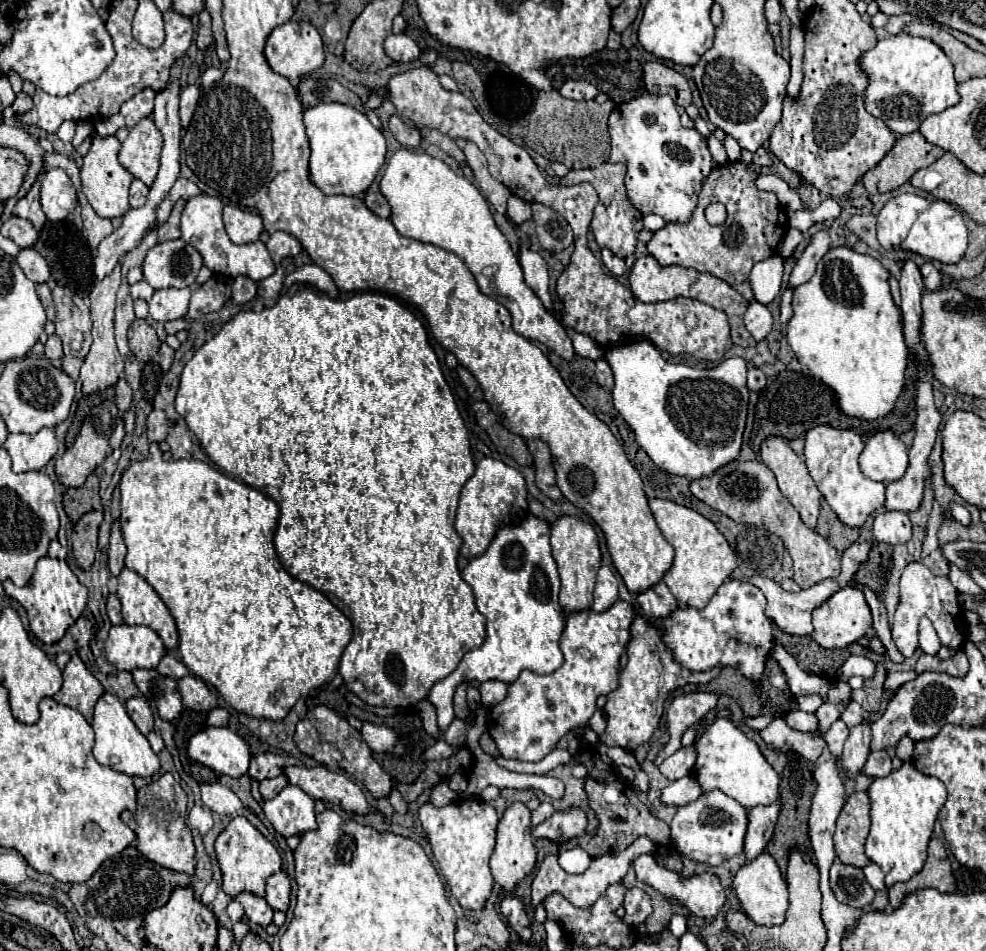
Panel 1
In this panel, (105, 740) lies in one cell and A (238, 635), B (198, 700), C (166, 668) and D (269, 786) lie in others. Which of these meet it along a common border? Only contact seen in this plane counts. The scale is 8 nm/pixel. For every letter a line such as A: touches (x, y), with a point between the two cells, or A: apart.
A: apart
B: apart
C: apart
D: apart

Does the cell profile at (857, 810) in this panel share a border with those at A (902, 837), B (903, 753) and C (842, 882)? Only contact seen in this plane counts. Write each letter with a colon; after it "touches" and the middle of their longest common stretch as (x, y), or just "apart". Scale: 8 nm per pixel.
A: touches (869, 827)
B: apart
C: touches (848, 864)

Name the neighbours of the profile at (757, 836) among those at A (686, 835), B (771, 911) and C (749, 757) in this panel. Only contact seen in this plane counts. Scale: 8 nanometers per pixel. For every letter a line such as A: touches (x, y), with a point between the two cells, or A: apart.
A: touches (745, 830)
B: touches (756, 855)
C: touches (763, 804)

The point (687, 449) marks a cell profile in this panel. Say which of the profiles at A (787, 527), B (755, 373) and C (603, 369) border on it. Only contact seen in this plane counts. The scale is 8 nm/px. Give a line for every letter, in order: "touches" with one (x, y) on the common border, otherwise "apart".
A: touches (713, 472)
B: touches (745, 379)
C: touches (612, 372)

